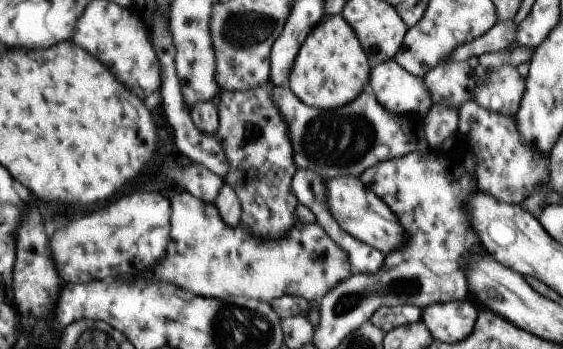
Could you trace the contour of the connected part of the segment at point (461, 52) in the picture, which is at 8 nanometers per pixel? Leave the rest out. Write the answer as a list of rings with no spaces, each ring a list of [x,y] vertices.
[[[512,20],[507,22],[497,21],[492,29],[479,38],[458,46],[450,55],[449,60],[455,62],[467,62],[471,57],[478,58],[485,53],[494,53],[505,50],[509,43],[514,41],[516,25]]]

